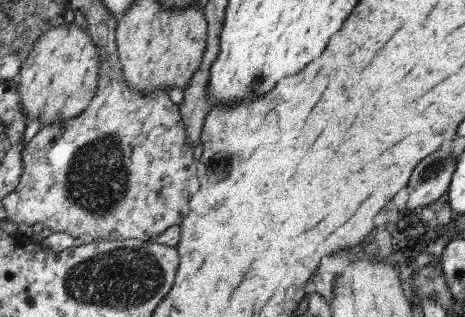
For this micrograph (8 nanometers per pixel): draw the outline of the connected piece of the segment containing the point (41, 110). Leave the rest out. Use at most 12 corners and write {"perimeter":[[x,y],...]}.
{"perimeter":[[74,22],[24,57],[28,122],[78,118],[99,88],[99,49]]}

